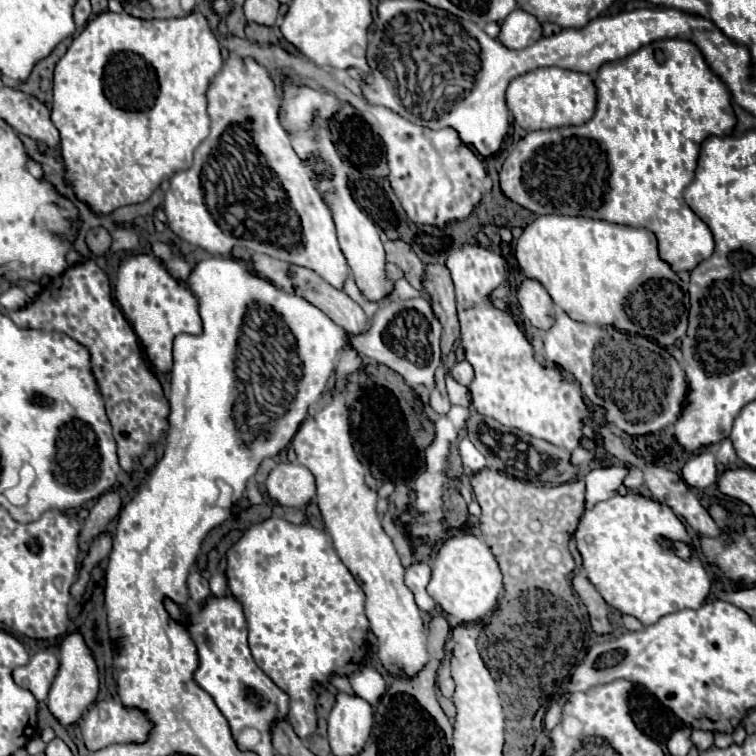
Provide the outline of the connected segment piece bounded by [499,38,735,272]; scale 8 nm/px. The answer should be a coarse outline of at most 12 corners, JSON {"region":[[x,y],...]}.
{"region":[[699,48],[603,64],[581,126],[529,132],[501,192],[647,228],[673,272],[713,254],[685,204],[735,126]]}

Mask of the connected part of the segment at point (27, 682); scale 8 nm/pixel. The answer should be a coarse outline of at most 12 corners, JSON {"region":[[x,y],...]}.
{"region":[[41,650],[13,670],[17,686],[39,702],[47,698],[57,656]]}

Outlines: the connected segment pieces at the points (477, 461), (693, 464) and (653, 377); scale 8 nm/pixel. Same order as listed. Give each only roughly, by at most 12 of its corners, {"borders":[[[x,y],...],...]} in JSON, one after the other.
{"borders":[[[467,436],[459,442],[463,468],[479,472],[485,456]],[[715,454],[689,456],[683,480],[691,488],[717,482]],[[557,312],[545,360],[607,424],[659,434],[689,384],[667,348]]]}

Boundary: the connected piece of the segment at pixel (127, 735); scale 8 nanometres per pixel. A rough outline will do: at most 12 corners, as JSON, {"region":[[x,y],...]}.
{"region":[[115,700],[81,720],[89,752],[143,742],[145,716]]}

